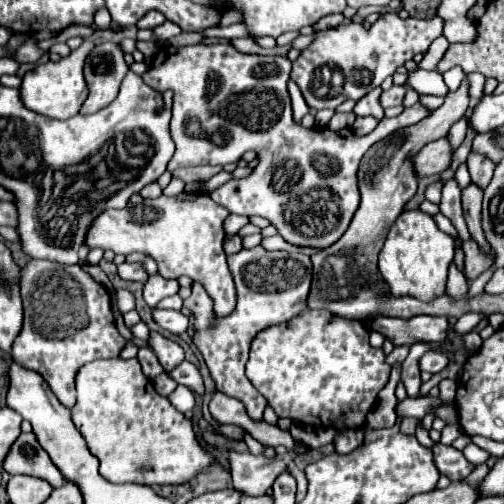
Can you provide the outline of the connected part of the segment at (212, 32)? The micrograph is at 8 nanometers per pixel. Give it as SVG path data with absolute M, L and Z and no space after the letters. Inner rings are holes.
M232 24L228 28L208 28L208 30L202 30L204 36L218 36L218 38L240 38L240 36L250 36L244 28L244 24Z

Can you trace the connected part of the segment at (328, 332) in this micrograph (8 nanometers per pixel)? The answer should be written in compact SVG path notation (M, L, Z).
M306 310L294 316L294 320L262 330L256 336L250 348L246 376L280 418L290 418L314 428L344 430L364 426L366 414L388 382L390 366L384 362L384 352L368 344L368 328L362 320L338 318L326 310Z

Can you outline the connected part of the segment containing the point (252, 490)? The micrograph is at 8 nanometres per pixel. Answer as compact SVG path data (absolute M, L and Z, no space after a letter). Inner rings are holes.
M230 452L230 468L234 488L248 496L266 494L266 490L274 484L278 474L282 474L288 464L298 456L298 452L286 452L284 456L254 456L250 452Z

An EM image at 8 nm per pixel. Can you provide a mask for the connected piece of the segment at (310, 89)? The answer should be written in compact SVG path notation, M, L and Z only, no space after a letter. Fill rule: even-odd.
M384 14L378 18L370 28L364 28L360 22L352 22L348 26L328 28L316 32L316 40L302 50L302 54L292 62L292 80L298 84L306 104L312 110L332 108L336 110L344 100L360 100L372 88L380 86L388 76L396 72L398 66L404 66L418 52L426 52L434 38L442 34L442 20L434 16L432 20L416 20L408 18L402 20L396 14ZM328 64L336 64L338 70L344 74L346 82L338 96L330 96L330 84L322 76L322 68Z

